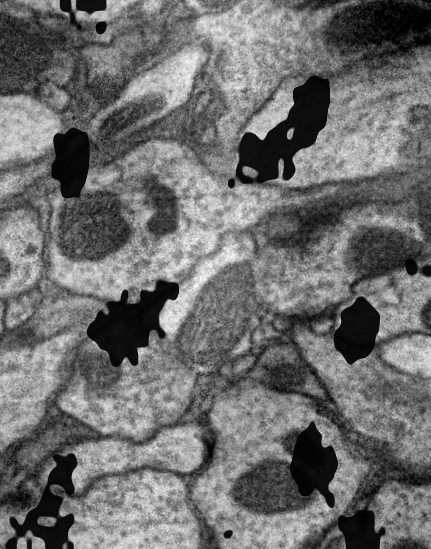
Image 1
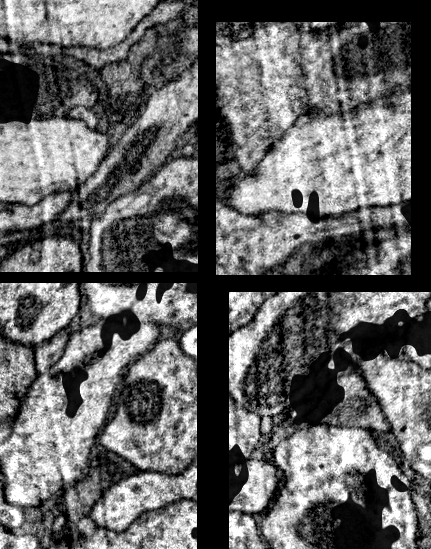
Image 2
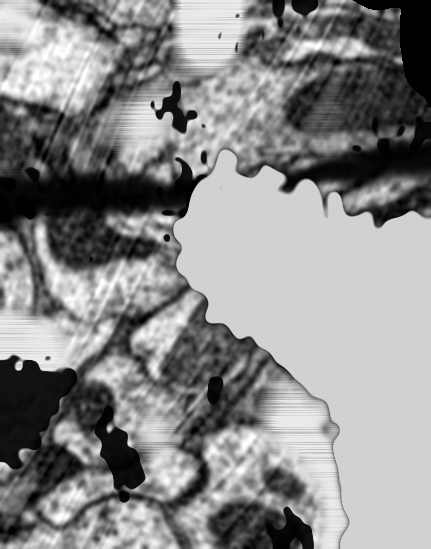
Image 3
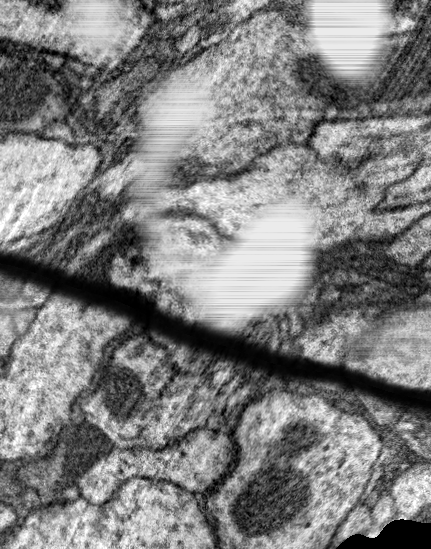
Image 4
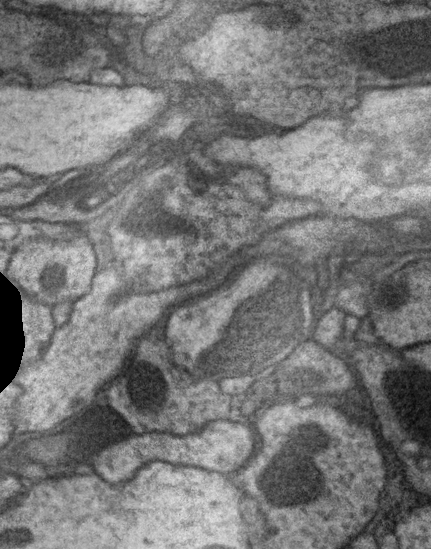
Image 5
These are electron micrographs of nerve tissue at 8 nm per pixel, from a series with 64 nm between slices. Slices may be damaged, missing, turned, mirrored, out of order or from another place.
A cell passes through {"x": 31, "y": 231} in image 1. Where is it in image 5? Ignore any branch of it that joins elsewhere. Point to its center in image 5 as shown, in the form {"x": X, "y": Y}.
{"x": 56, "y": 272}

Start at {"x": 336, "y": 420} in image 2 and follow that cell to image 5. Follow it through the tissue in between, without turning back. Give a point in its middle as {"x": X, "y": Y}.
{"x": 307, "y": 371}

